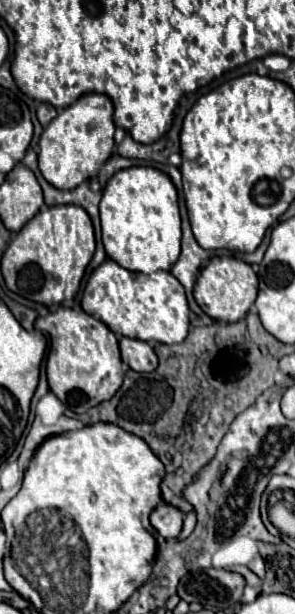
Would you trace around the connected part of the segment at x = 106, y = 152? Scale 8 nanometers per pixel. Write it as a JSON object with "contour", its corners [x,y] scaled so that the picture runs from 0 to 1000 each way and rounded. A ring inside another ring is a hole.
{"contour":[[[292,151],[224,174],[142,217],[129,233],[129,269],[163,298],[203,308],[264,305],[359,265],[386,243],[380,164],[346,151]]]}

